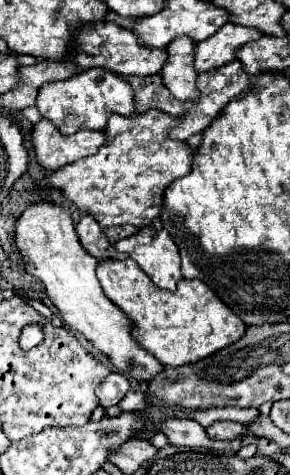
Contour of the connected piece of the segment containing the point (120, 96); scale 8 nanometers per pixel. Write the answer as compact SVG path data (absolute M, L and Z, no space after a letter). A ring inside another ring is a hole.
M88 69L64 81L46 83L38 91L36 107L40 115L44 119L50 119L62 135L72 135L80 129L104 131L110 115L118 113L126 117L134 113L134 93L130 91L130 85L116 73L110 73L106 69Z

